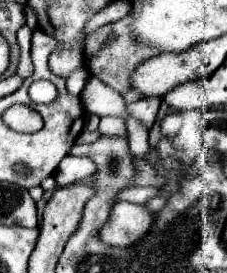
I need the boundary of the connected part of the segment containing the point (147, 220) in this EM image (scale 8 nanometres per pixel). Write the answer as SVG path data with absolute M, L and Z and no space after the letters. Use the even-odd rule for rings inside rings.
M116 203L110 211L106 225L100 229L100 237L106 245L128 247L136 243L152 225L152 213L144 205Z

